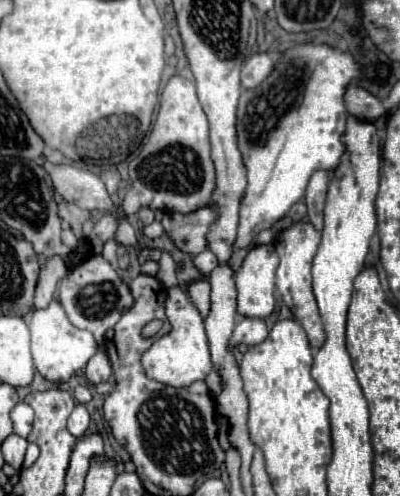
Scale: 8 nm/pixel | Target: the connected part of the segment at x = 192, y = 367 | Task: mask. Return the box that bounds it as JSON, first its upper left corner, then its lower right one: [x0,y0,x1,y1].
[141,287,213,387]

